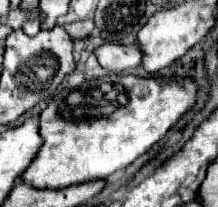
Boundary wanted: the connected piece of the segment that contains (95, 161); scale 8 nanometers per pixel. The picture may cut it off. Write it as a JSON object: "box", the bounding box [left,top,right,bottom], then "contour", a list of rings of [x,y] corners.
{"box":[21,74,195,190],"contour":[[[107,74],[83,80],[77,88],[61,88],[39,116],[43,146],[21,178],[39,190],[57,190],[105,180],[157,144],[193,102],[195,84],[189,78]]]}

